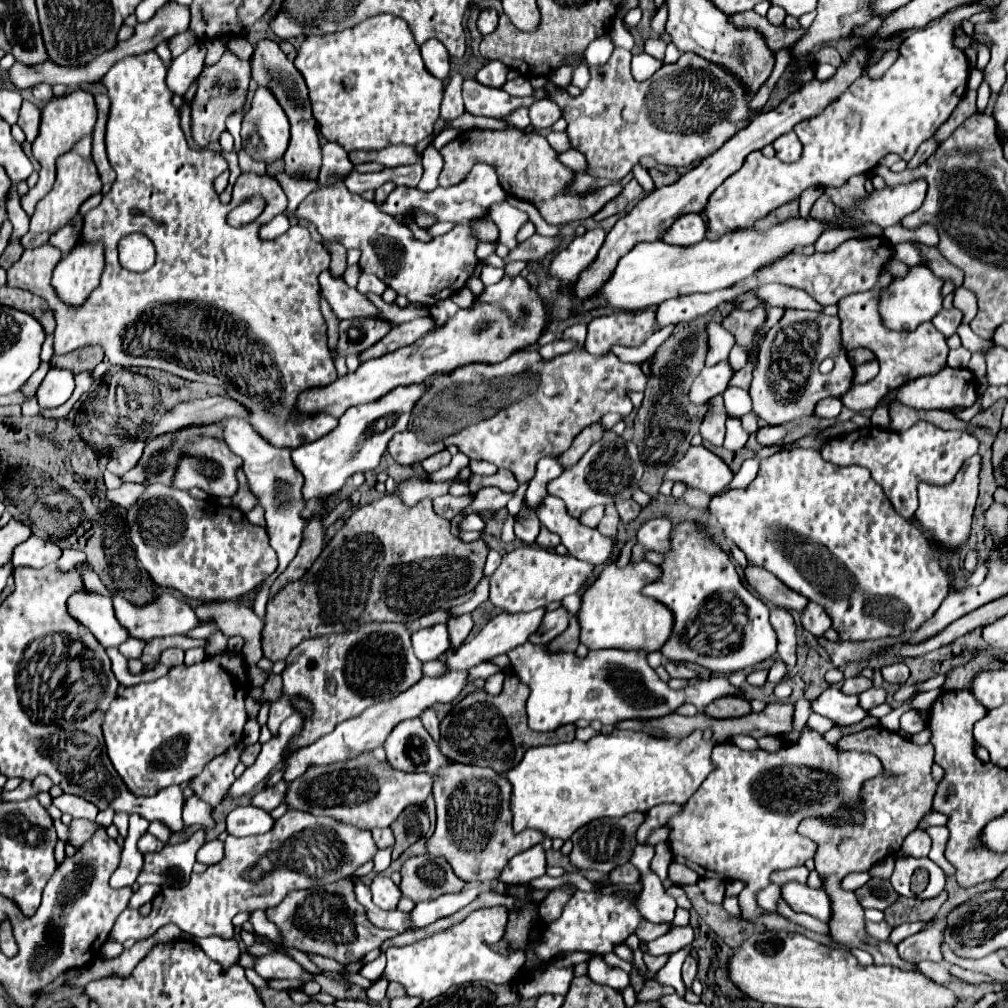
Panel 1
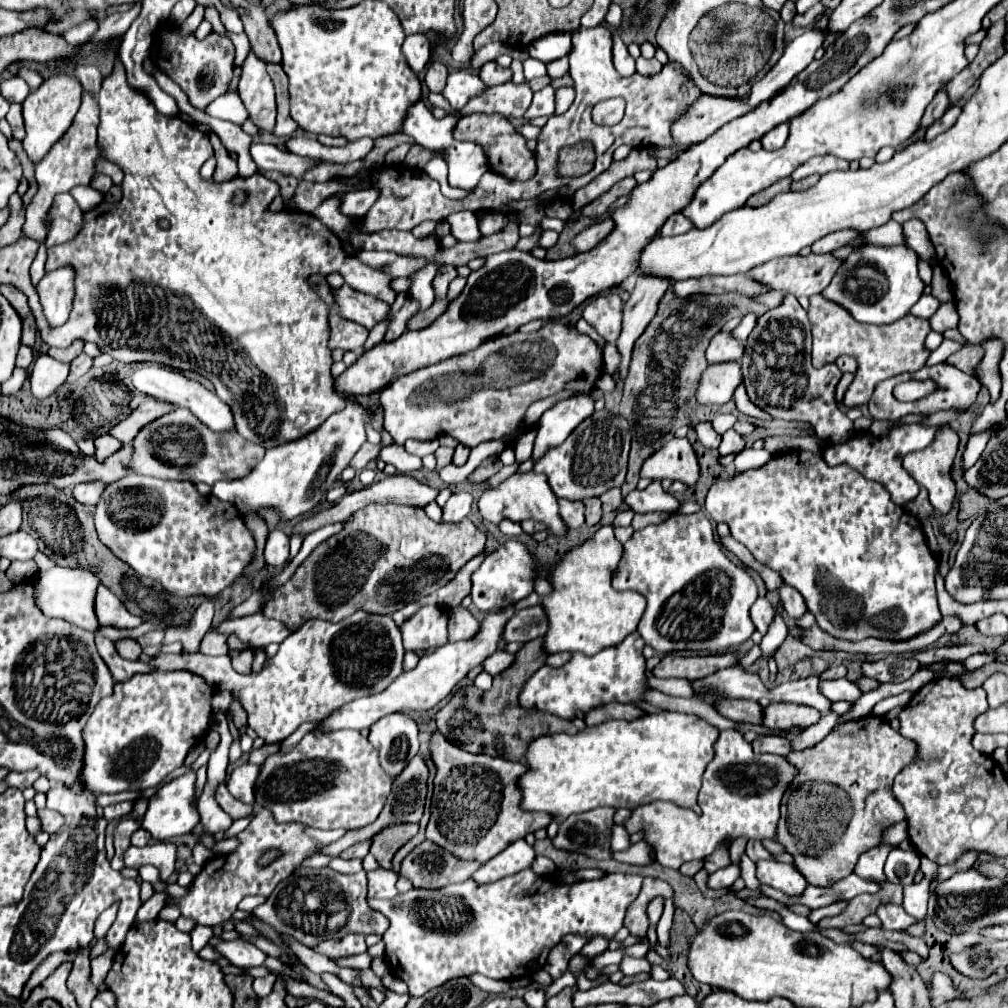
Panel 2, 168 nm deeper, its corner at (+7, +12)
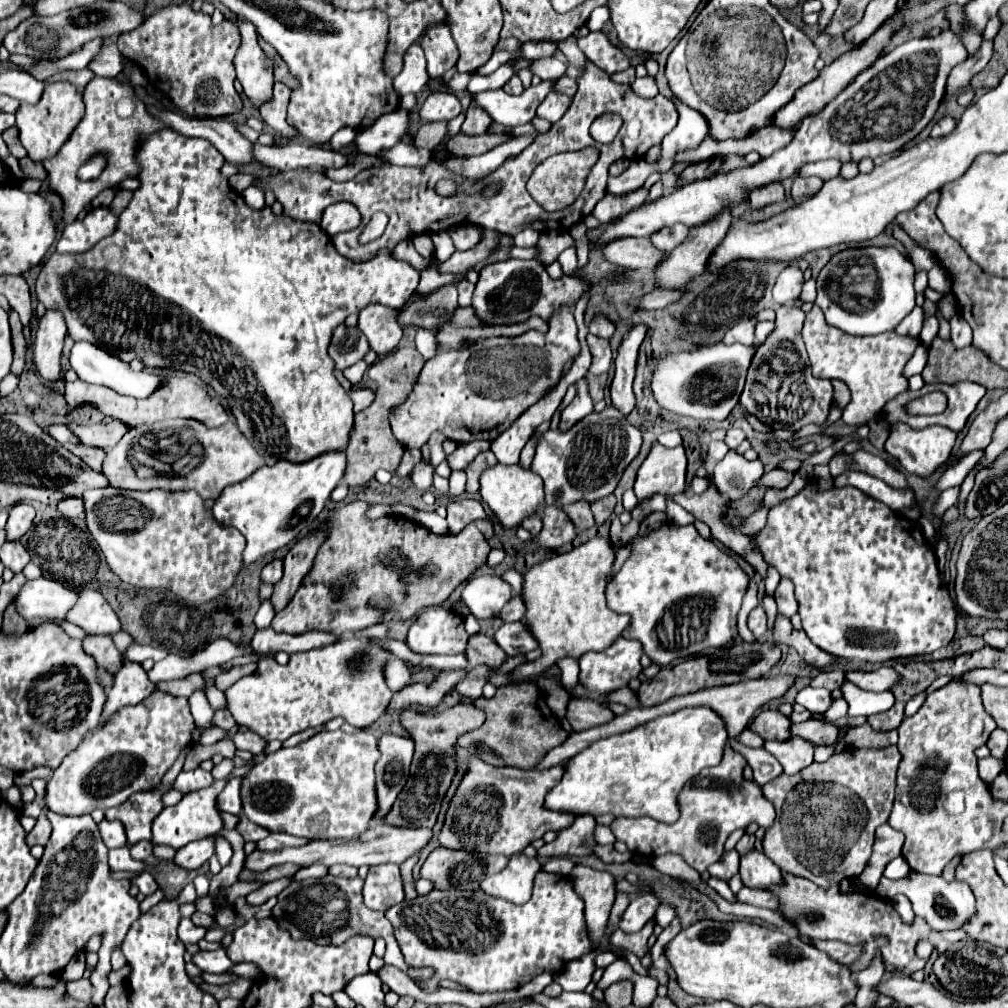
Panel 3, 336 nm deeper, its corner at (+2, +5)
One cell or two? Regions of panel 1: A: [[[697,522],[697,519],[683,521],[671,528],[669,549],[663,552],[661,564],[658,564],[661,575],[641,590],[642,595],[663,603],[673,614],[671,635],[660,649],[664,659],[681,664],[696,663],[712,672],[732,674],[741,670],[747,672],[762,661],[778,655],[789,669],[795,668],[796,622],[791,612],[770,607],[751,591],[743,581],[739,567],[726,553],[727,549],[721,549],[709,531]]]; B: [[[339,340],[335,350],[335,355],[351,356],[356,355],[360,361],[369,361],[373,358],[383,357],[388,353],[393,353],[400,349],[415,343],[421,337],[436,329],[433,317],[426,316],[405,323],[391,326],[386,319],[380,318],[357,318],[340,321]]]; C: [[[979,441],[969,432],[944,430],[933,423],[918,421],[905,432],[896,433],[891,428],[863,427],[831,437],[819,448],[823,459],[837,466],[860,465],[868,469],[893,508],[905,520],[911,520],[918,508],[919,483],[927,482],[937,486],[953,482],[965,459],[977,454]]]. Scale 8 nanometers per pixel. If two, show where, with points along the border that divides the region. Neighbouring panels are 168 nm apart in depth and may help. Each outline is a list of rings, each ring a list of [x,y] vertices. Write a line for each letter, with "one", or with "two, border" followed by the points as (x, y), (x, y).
A: two, border (771, 607), (769, 609), (769, 622), (776, 634), (777, 654)
B: two, border (392, 327), (377, 342), (358, 356)
C: one

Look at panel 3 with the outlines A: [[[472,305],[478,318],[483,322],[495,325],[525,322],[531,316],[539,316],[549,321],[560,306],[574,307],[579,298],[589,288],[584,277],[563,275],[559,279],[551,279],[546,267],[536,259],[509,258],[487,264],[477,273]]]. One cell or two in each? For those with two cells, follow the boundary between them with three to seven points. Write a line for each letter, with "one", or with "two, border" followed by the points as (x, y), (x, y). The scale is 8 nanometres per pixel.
A: one

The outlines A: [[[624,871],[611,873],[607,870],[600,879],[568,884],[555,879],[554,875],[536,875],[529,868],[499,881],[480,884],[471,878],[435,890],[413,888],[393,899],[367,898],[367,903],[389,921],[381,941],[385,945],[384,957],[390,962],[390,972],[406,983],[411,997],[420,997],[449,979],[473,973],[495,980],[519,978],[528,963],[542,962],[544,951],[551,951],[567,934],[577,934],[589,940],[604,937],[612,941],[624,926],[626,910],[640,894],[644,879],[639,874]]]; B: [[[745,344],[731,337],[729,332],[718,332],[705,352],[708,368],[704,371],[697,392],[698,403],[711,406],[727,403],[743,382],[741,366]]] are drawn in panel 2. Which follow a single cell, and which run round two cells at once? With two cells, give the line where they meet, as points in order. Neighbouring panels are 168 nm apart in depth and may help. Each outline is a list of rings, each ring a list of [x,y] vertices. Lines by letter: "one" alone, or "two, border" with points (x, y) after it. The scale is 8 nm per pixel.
A: one
B: two, border (741, 362), (728, 361), (708, 364)

